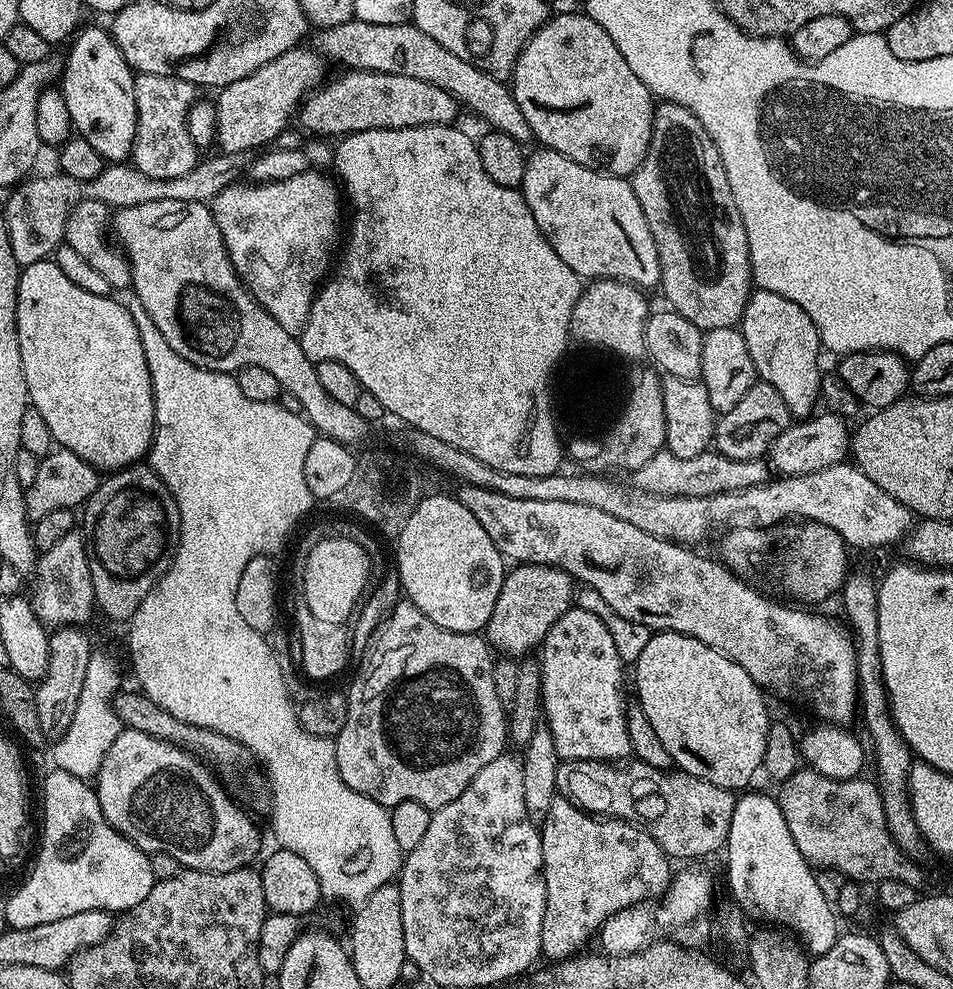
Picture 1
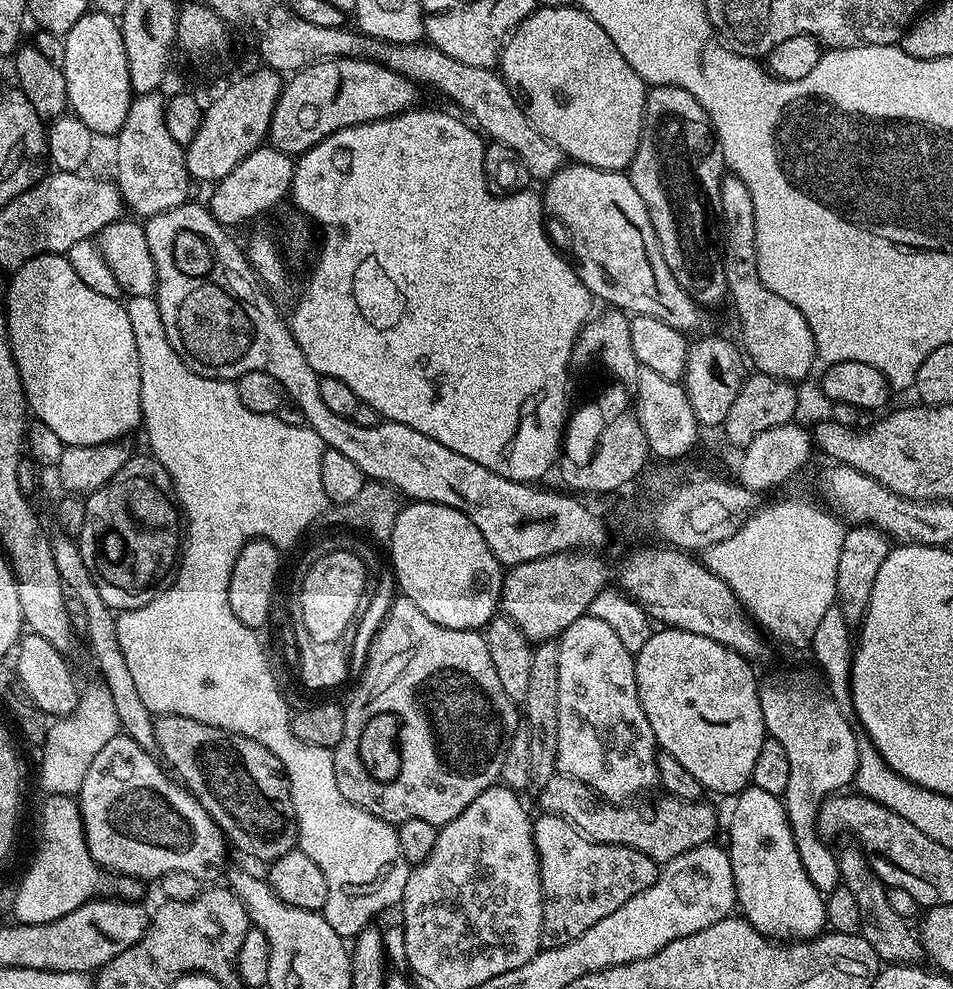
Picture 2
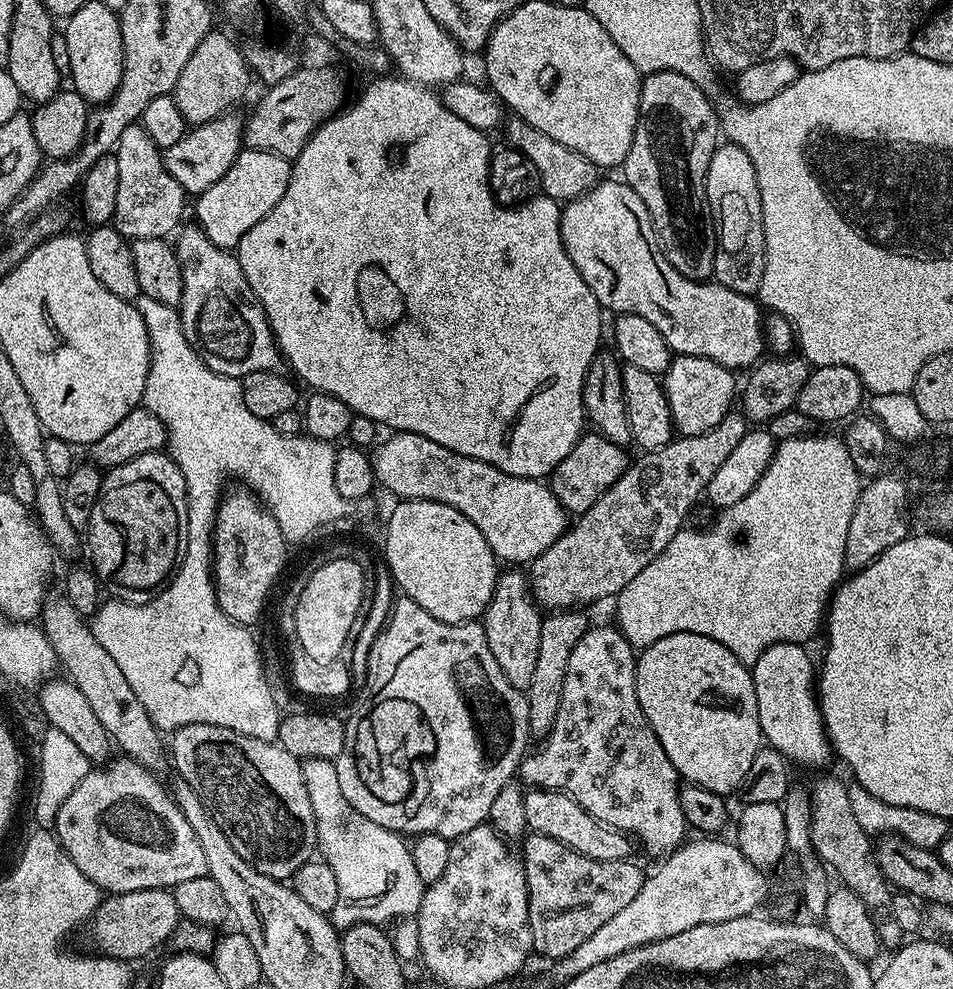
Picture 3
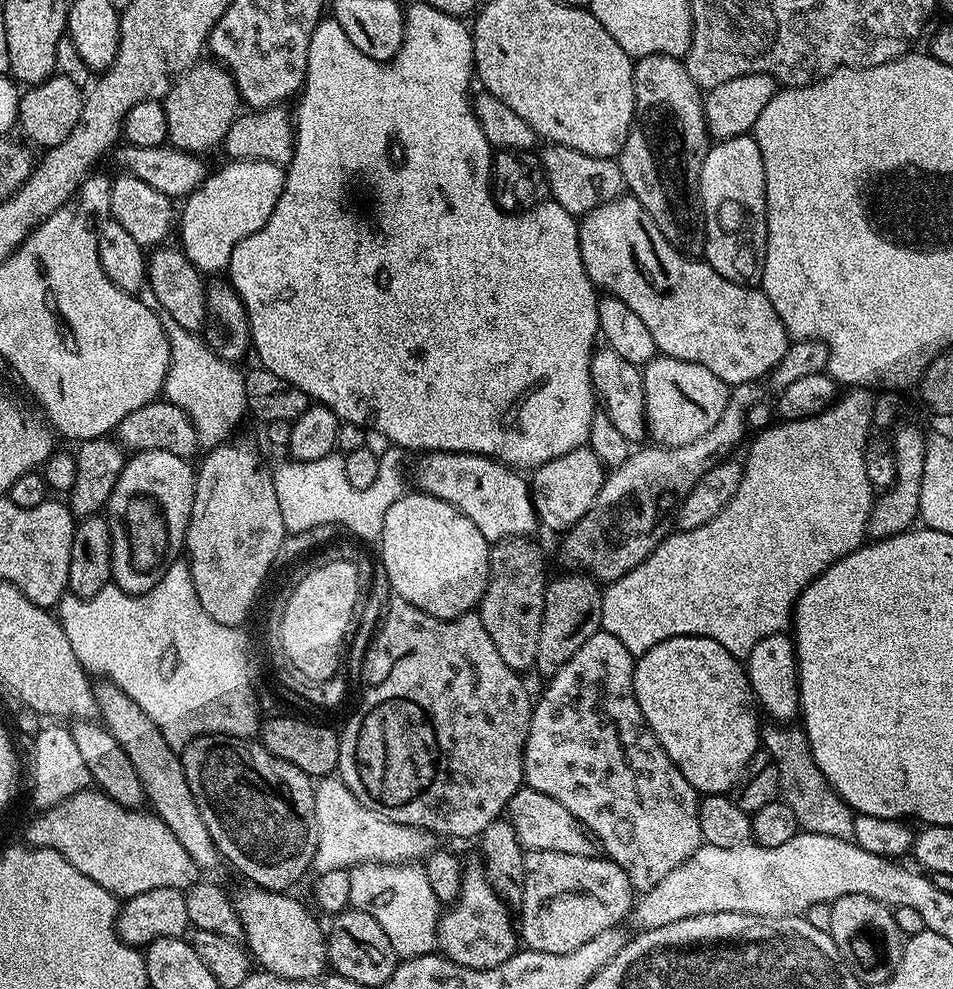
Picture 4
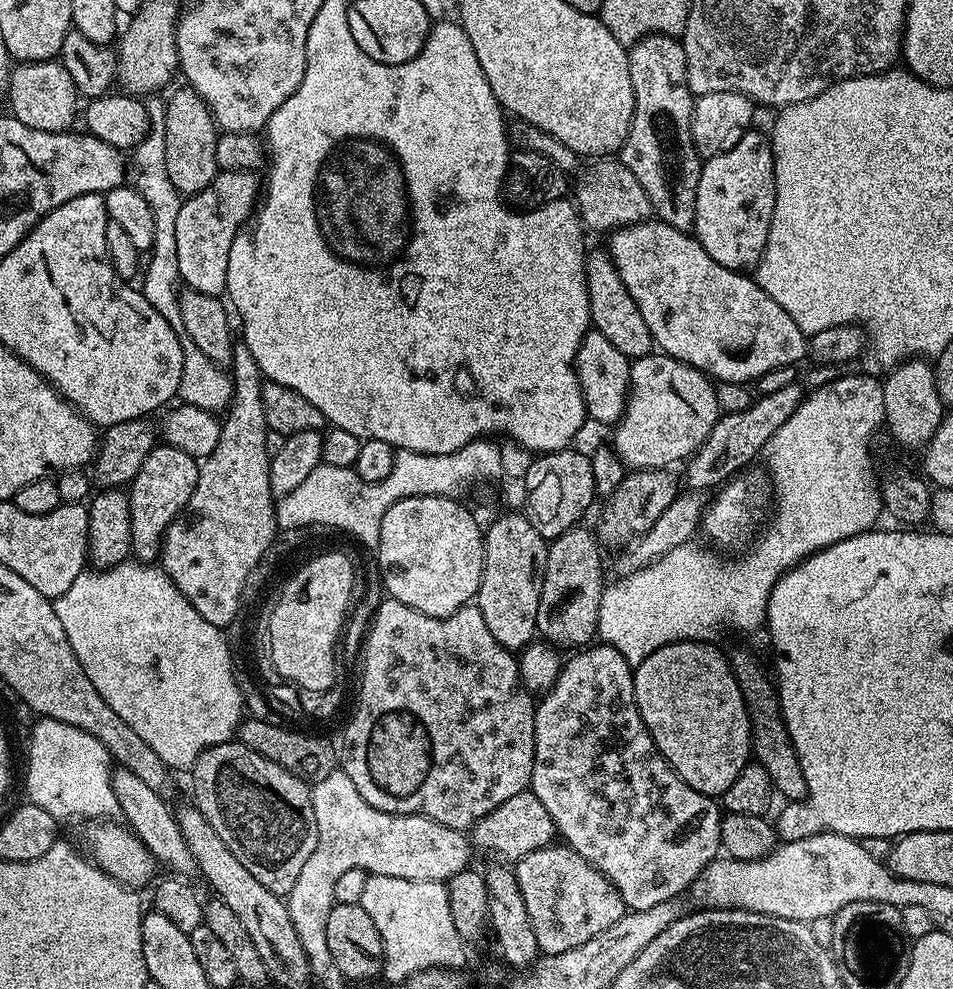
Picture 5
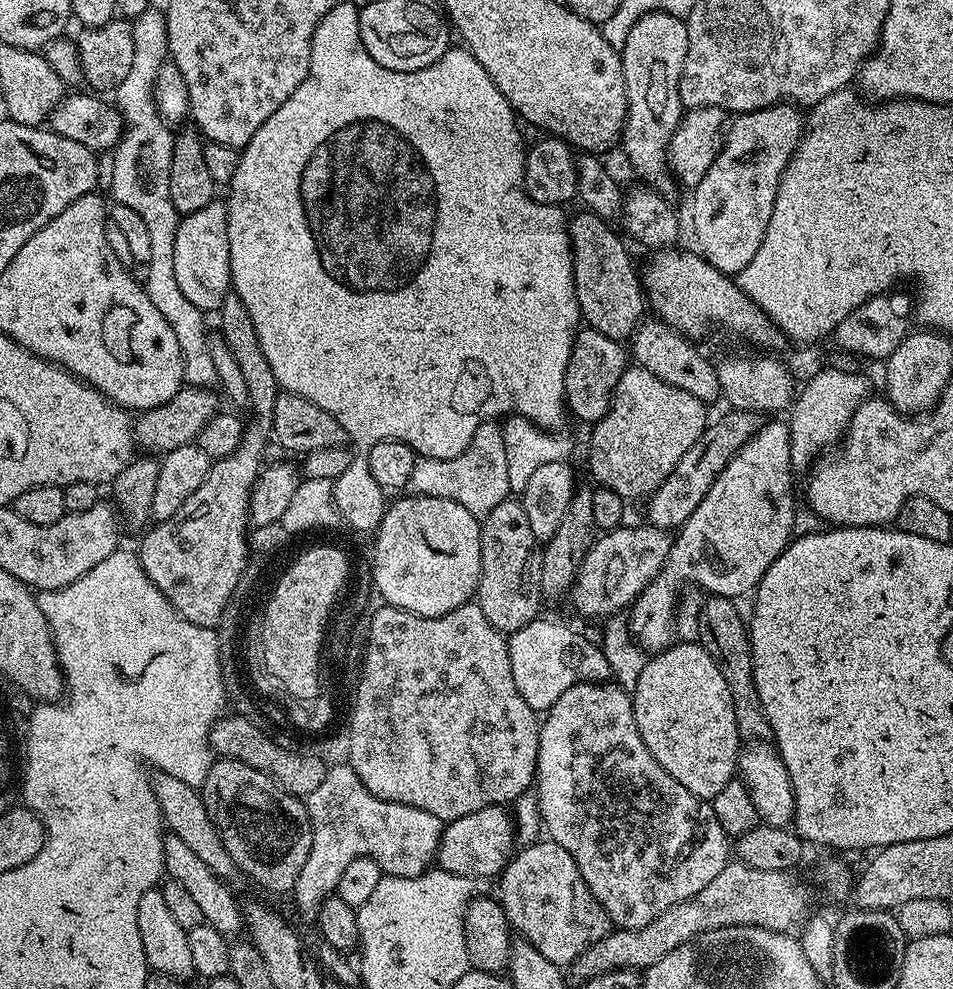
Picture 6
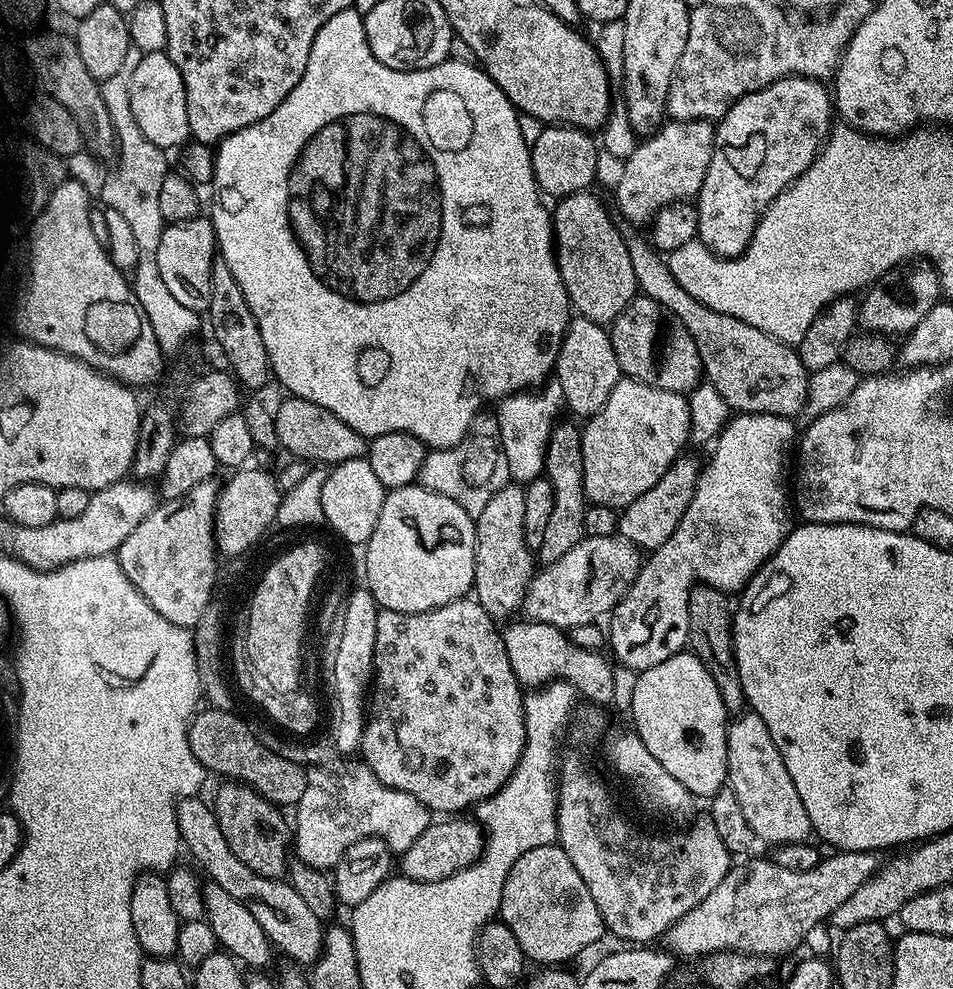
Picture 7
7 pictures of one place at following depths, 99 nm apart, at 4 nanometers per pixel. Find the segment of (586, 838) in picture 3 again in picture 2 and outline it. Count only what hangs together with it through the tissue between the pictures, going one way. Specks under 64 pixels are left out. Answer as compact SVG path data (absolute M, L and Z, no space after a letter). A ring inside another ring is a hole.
M559 774L552 776L550 782L546 782L546 786L539 789L538 795L540 795L541 809L544 812L549 812L555 816L563 816L564 819L569 820L578 831L584 833L584 836L590 838L594 843L617 844L618 846L633 848L642 854L646 854L660 866L667 864L669 860L678 858L683 852L689 852L703 844L711 844L717 839L716 812L710 805L704 804L703 799L684 801L679 800L678 797L664 794L661 795L661 800L656 800L653 804L637 803L635 806L609 804L602 802L600 797L581 780Z

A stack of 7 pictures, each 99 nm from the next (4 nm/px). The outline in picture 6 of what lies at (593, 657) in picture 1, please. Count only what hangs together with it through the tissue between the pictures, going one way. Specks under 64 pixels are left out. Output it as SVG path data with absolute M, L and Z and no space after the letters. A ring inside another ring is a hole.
M615 682L576 683L548 709L540 725L540 741L538 742L538 758L536 759L536 778L534 781L534 795L536 805L540 807L540 819L547 839L553 840L578 866L582 878L586 878L586 886L598 898L598 902L606 910L608 919L617 929L641 928L646 926L658 914L673 908L675 904L686 902L698 894L722 874L722 870L730 862L730 840L725 836L722 826L718 826L718 818L714 818L711 803L690 794L682 782L678 782L660 763L650 754L646 742L642 742L642 734L638 730L636 715L632 709L632 696L621 685Z

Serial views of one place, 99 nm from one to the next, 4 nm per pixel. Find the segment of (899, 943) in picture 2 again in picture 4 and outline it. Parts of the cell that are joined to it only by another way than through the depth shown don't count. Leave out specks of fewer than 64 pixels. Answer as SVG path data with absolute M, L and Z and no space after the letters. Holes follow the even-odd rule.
M779 722L769 725L762 732L762 748L770 754L770 758L774 758L774 766L778 766L779 799L794 810L797 825L810 834L852 838L856 816L852 807L830 786L822 770L818 770L818 762L814 762L814 754L803 727L792 728L794 726Z

